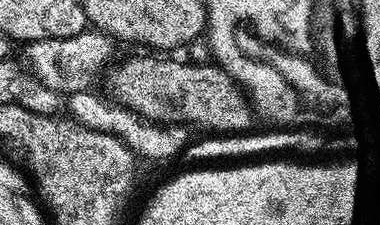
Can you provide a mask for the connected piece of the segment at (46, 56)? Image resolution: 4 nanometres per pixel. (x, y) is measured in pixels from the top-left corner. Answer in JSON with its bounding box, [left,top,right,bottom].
[23,29,113,96]

